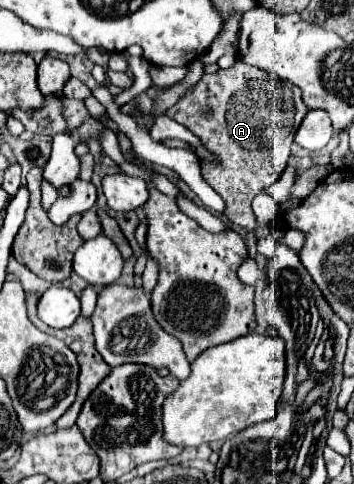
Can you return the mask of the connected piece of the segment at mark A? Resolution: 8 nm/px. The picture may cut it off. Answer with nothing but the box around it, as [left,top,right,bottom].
[166,60,308,230]

